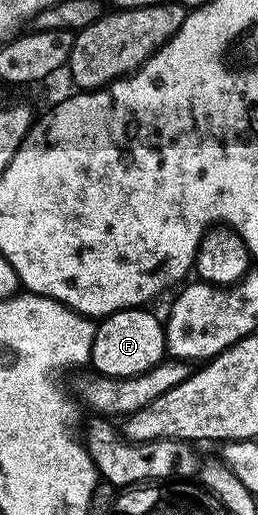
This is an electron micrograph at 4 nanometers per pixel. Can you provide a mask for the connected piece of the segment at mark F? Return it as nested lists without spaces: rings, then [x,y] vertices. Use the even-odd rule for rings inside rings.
[[[147,308],[120,309],[117,313],[111,313],[103,318],[96,326],[94,335],[94,347],[92,348],[91,368],[102,377],[133,377],[150,371],[159,361],[165,360],[166,350],[164,347],[164,327],[161,318],[147,313]]]

